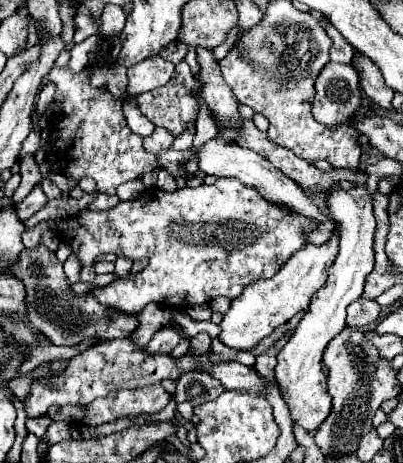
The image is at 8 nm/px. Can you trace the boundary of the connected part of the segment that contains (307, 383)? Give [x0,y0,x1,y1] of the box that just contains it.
[275,185,375,433]

